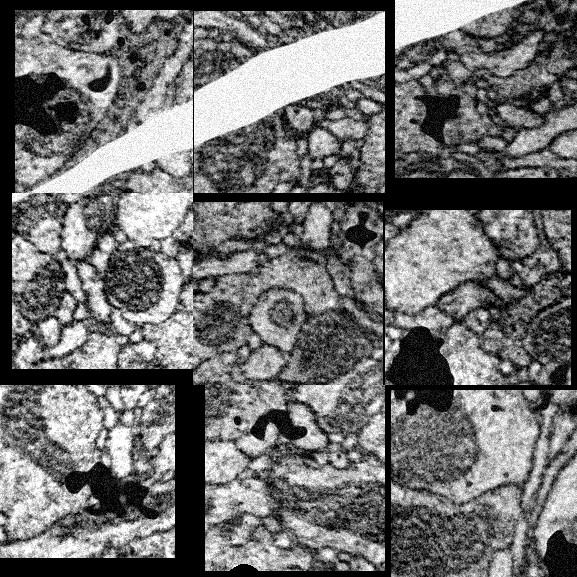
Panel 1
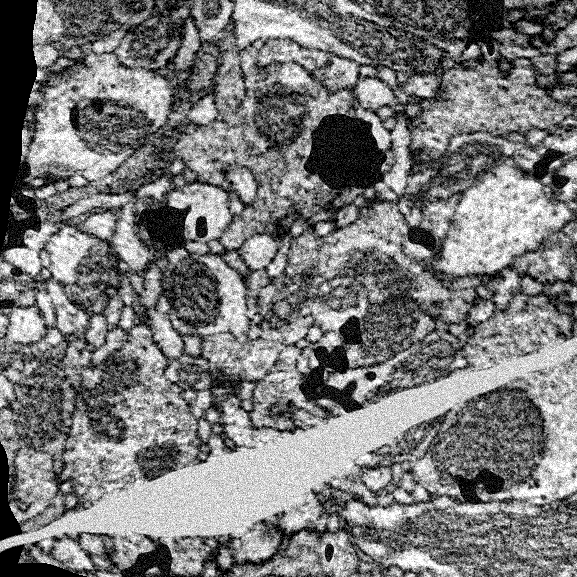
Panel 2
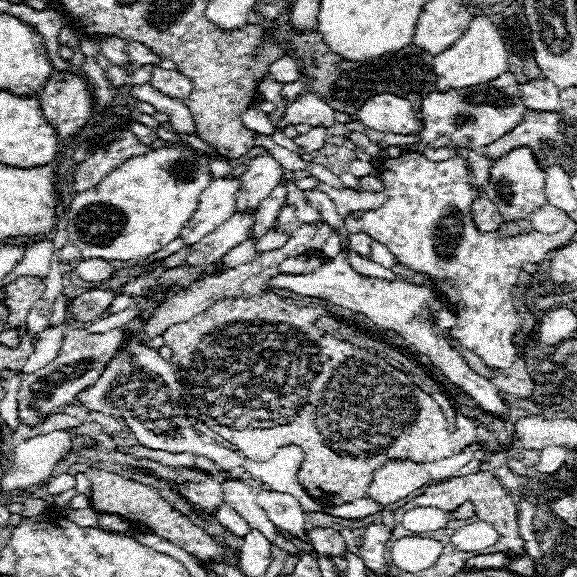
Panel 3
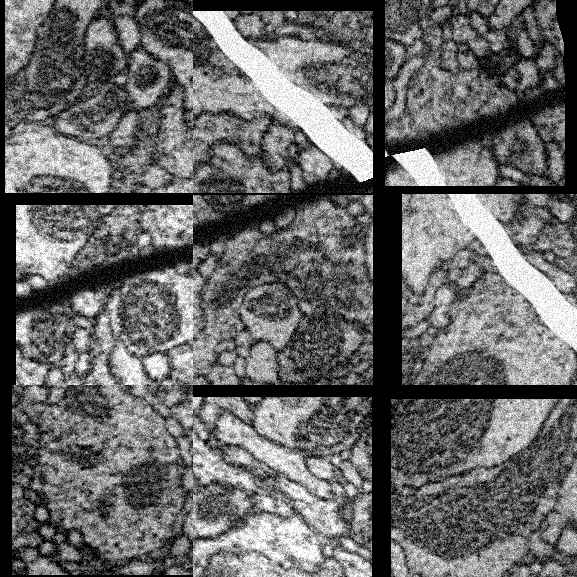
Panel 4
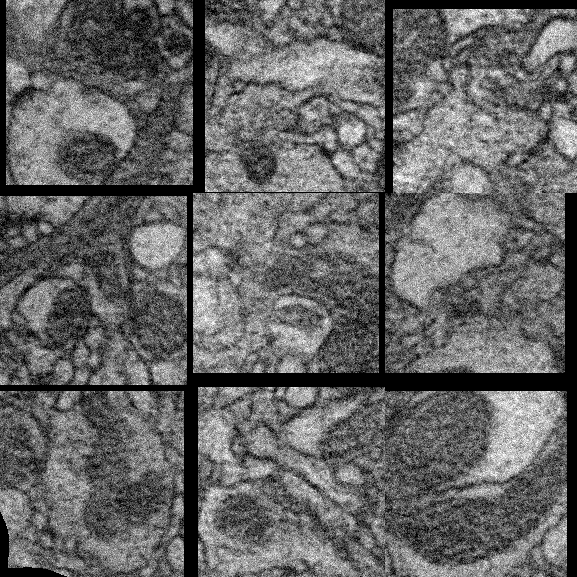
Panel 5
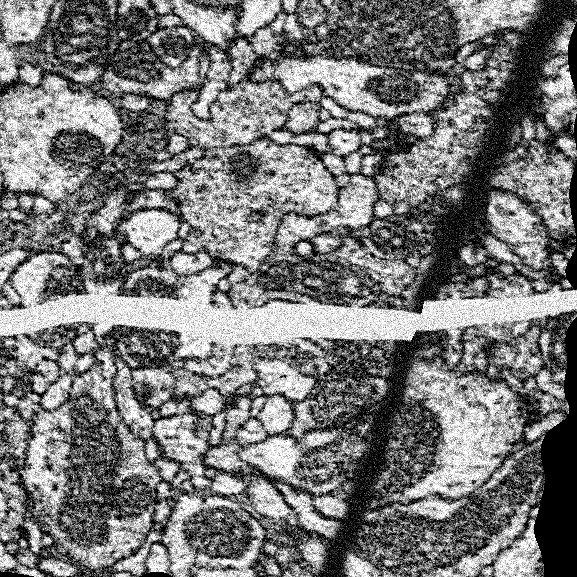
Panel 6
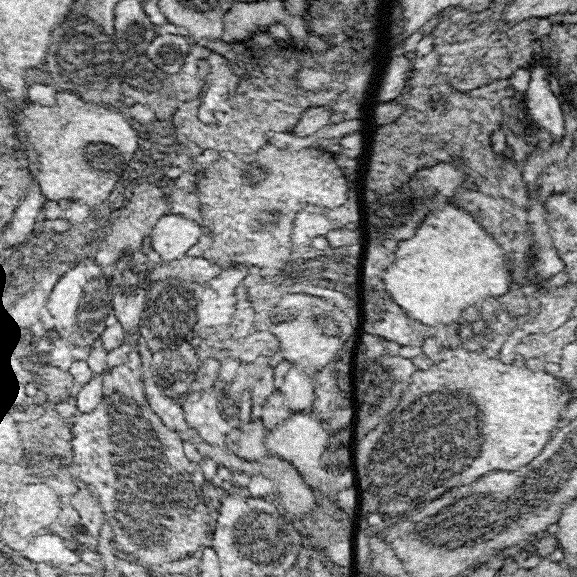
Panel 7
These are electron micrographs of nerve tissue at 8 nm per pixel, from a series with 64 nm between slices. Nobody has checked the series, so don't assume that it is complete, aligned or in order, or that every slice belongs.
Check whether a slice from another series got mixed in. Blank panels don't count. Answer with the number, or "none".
3

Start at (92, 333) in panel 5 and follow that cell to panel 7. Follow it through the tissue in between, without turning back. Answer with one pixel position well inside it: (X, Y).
(113, 337)

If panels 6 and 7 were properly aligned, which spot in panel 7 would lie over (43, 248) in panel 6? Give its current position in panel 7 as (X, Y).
(80, 260)

